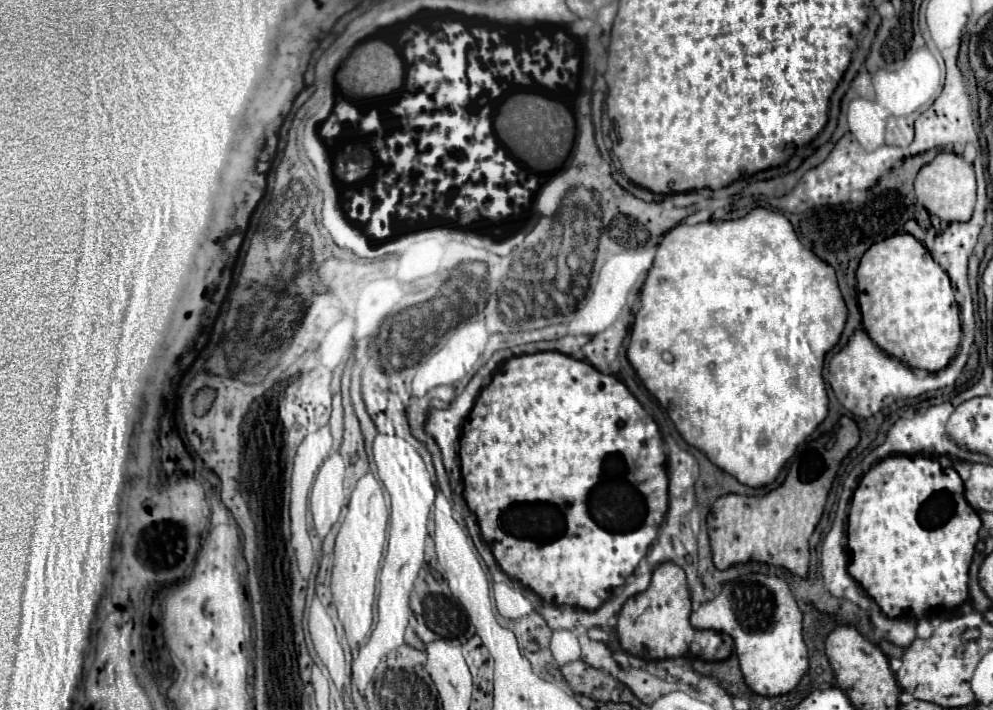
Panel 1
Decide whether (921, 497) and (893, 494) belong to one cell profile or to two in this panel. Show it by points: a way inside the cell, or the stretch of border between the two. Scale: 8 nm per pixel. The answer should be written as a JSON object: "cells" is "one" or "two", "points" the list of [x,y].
{"cells":"one","points":[[925,494],[921,484],[910,491]]}

